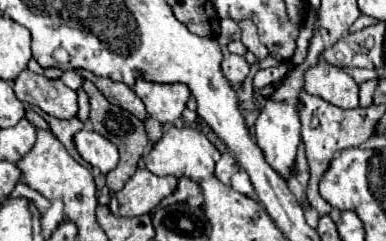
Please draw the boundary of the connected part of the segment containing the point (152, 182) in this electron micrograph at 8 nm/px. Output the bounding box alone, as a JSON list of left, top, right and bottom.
[109,168,177,218]

